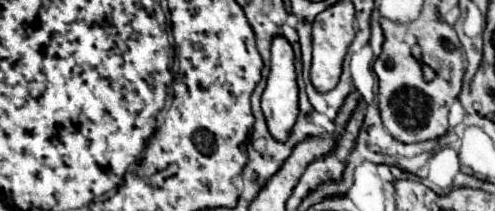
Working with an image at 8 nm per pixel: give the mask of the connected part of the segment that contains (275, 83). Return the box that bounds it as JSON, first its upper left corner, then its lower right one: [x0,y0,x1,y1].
[261,36,299,140]

